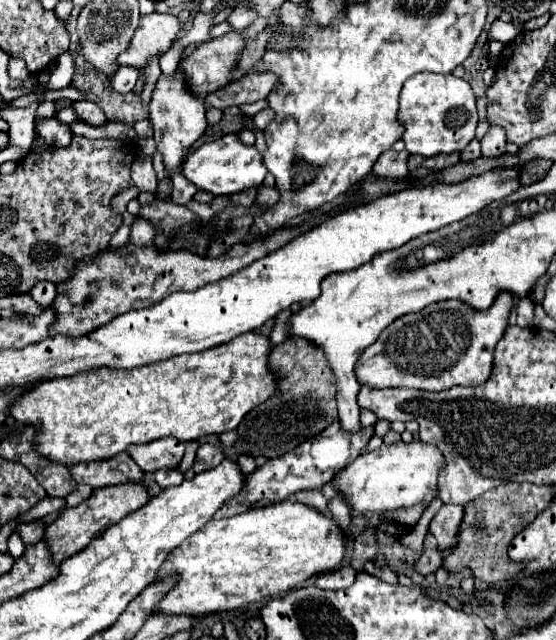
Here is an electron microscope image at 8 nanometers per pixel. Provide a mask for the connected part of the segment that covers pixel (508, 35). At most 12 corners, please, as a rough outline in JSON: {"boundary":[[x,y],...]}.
{"boundary":[[495,21],[489,39],[501,43],[513,41],[519,29],[513,23]]}

